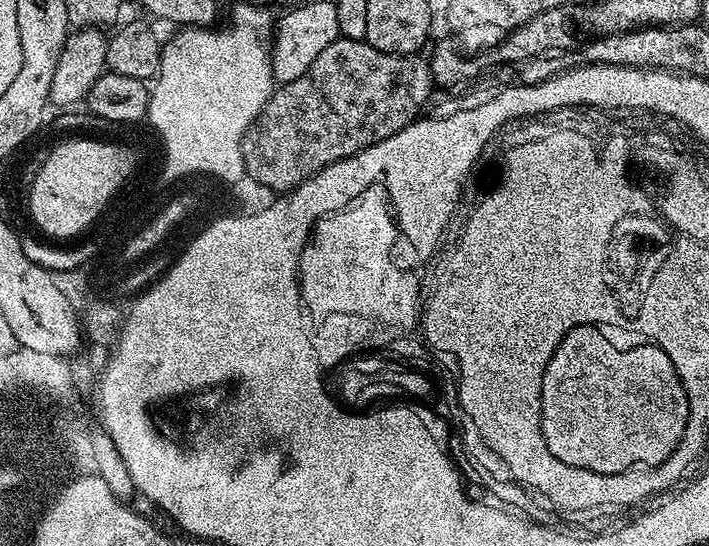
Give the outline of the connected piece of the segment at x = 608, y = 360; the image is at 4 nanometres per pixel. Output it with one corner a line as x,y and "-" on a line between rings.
583,324
570,330
554,350
554,358
546,366
546,374
542,378
542,398
540,399
540,421
542,434
546,438
546,446
550,446
550,454
558,458
558,462
566,462
566,466
578,466
582,470
594,470
598,474
618,474
629,472
637,466
651,466
660,464
680,444
682,434
686,430
688,421
688,395
676,373
676,367
670,362
667,354
656,344
639,344
633,348
620,347
617,352
612,352
613,341
599,327

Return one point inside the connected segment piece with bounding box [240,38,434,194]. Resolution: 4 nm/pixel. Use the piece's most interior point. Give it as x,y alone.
353,96

